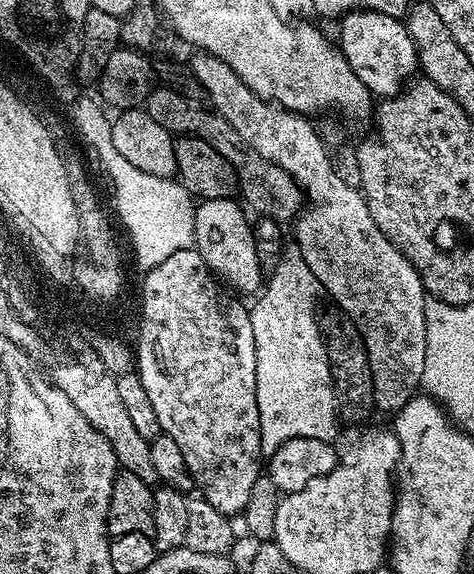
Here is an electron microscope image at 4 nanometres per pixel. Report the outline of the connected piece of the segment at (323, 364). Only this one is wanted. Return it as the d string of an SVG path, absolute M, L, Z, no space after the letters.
M288 253L259 292L260 300L250 307L256 346L260 446L268 453L298 437L335 440L338 404L316 315L316 291L318 284L306 261L298 253Z

